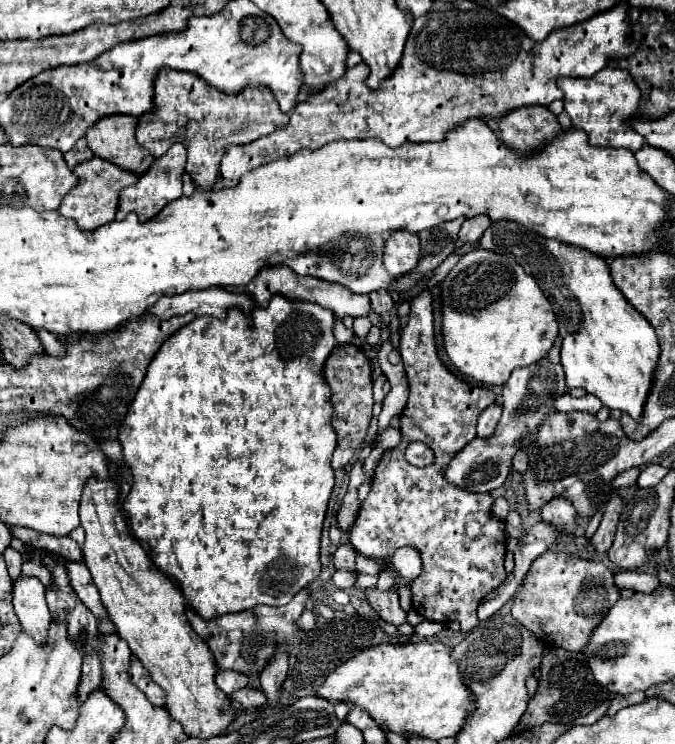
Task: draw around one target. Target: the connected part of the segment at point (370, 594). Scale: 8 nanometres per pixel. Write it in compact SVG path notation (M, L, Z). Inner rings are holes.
M370 587L366 591L366 597L370 601L370 605L374 607L374 611L380 615L380 619L392 623L394 627L400 627L406 623L406 613L402 611L400 603L398 603L398 593L396 591L376 591L374 587Z

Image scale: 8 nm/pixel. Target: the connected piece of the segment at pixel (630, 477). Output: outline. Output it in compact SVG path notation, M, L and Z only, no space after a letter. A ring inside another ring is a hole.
M633 467L628 469L619 475L613 480L613 489L628 487L636 484L636 481L640 475L640 470L638 467Z

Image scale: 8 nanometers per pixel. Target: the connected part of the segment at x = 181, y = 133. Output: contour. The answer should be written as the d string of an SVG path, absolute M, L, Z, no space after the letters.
M162 67L154 81L154 109L138 117L136 139L154 157L162 157L172 143L182 141L188 151L186 171L194 183L206 191L218 175L226 145L246 145L286 123L288 115L280 111L272 91L266 85L248 85L240 93L228 95L216 87L210 87L194 73Z

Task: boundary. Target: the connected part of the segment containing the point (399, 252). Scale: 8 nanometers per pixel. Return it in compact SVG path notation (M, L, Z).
M394 231L384 247L384 265L392 277L410 273L420 263L420 239L408 231Z

